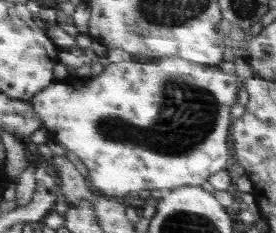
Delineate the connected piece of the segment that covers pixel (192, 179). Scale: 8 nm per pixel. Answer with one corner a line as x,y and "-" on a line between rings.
178,56
154,60
136,58
106,64
106,70
97,77
82,80
71,76
66,80
56,80
30,102
44,120
49,138
66,145
89,169
88,177
95,191
114,199
122,198
128,192
132,195
134,190
165,193
182,185
204,184
224,168
228,160
230,106
236,104
238,92
236,67
229,68
226,74
222,72
222,66
192,64

